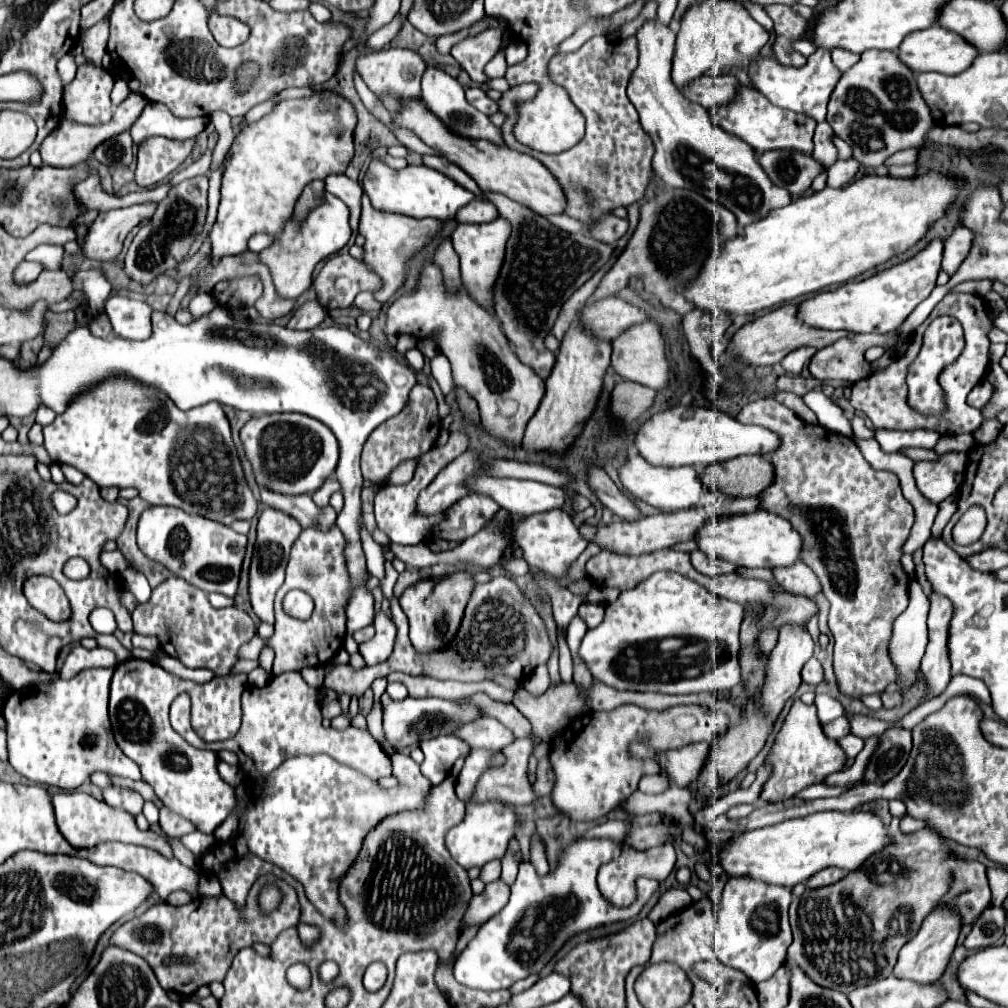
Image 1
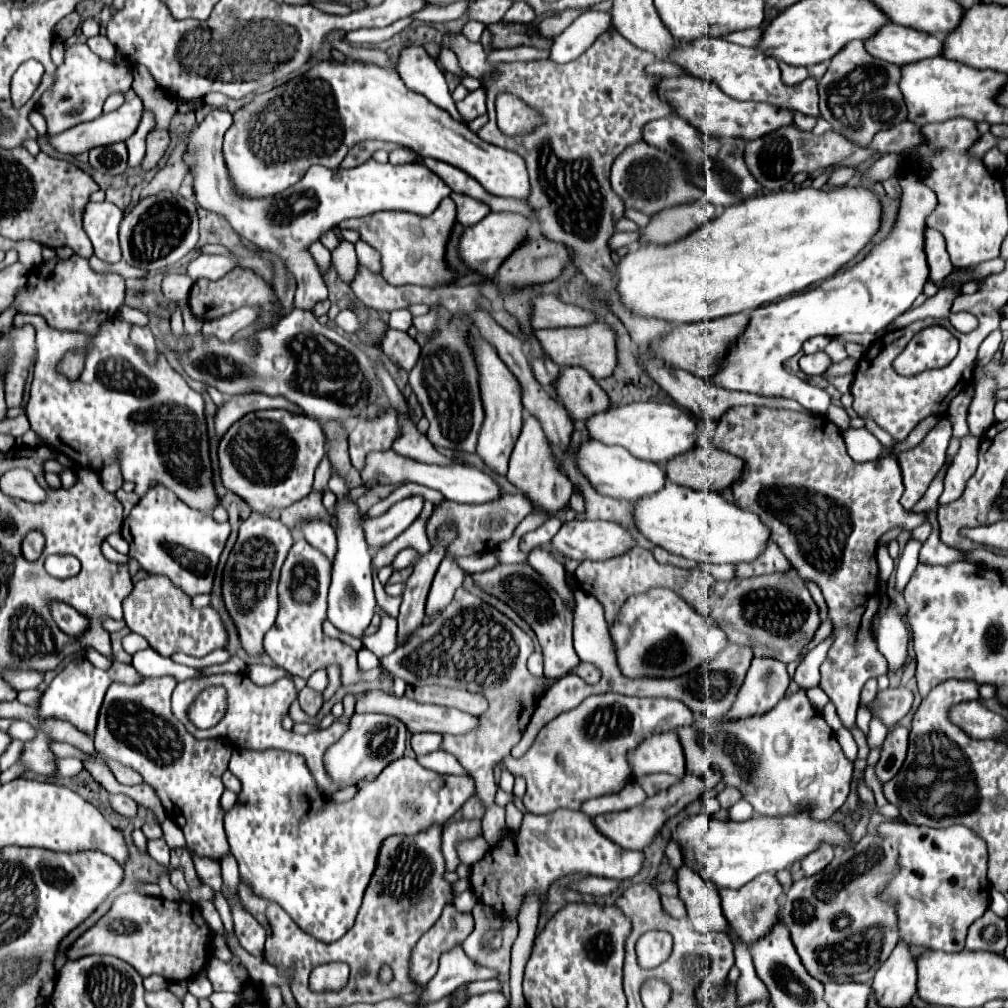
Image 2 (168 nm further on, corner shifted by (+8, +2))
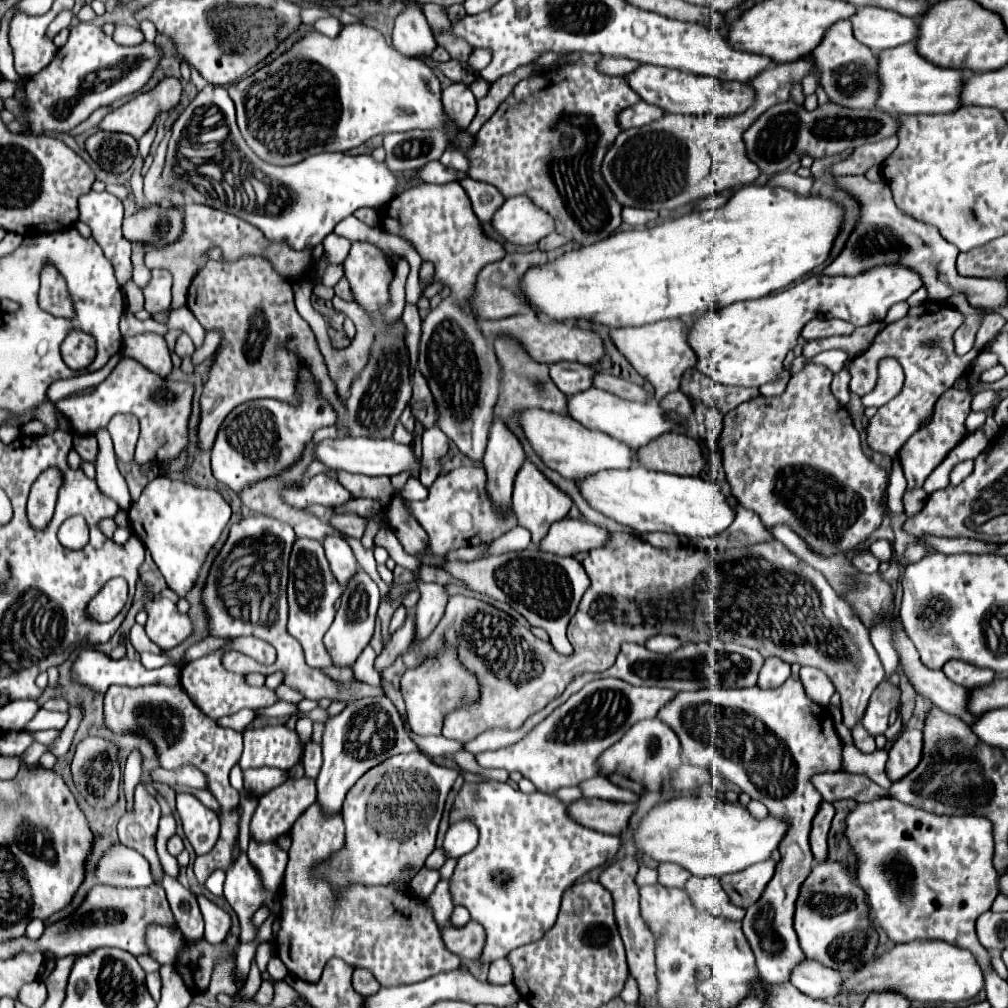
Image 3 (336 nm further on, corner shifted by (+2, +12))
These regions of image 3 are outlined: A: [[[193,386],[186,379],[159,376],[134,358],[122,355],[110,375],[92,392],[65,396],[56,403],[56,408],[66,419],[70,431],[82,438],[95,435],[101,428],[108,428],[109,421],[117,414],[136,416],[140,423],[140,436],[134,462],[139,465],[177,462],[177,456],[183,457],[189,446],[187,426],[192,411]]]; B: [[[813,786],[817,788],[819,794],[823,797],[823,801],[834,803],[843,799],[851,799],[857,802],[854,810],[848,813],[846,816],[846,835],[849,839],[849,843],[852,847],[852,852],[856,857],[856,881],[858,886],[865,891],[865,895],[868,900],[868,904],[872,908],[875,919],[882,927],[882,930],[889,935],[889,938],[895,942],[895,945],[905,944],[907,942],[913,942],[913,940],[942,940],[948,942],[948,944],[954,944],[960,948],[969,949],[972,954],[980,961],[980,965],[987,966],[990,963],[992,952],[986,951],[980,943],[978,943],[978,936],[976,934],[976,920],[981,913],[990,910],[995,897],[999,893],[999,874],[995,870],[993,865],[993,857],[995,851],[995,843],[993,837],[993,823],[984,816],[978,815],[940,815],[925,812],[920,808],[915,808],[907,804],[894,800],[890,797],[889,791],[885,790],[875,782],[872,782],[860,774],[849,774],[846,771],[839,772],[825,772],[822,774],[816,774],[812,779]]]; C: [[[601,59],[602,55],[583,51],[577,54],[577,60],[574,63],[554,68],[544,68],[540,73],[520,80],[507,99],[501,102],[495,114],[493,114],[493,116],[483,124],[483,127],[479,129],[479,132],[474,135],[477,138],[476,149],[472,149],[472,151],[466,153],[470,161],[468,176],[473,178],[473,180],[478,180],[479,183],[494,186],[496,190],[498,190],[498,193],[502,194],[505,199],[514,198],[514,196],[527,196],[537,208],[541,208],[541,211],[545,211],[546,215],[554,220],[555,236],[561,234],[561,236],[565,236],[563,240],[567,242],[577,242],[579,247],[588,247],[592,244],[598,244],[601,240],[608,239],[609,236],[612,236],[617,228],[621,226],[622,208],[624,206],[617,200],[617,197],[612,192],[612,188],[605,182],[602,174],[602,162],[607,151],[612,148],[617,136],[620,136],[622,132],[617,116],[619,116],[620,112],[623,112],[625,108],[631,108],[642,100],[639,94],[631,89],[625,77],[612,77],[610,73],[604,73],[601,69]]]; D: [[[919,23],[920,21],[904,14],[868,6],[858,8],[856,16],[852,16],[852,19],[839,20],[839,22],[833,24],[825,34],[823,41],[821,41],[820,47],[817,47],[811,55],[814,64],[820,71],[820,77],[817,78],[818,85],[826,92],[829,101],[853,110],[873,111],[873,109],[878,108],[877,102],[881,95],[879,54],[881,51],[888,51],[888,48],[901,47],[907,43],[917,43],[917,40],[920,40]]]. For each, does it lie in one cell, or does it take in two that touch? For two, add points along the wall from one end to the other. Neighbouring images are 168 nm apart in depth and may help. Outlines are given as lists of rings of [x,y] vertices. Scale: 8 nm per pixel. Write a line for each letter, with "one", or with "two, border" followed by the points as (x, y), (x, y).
A: one
B: two, border (889, 797), (873, 800), (857, 803)
C: one
D: two, border (850, 20), (853, 34), (878, 54)

